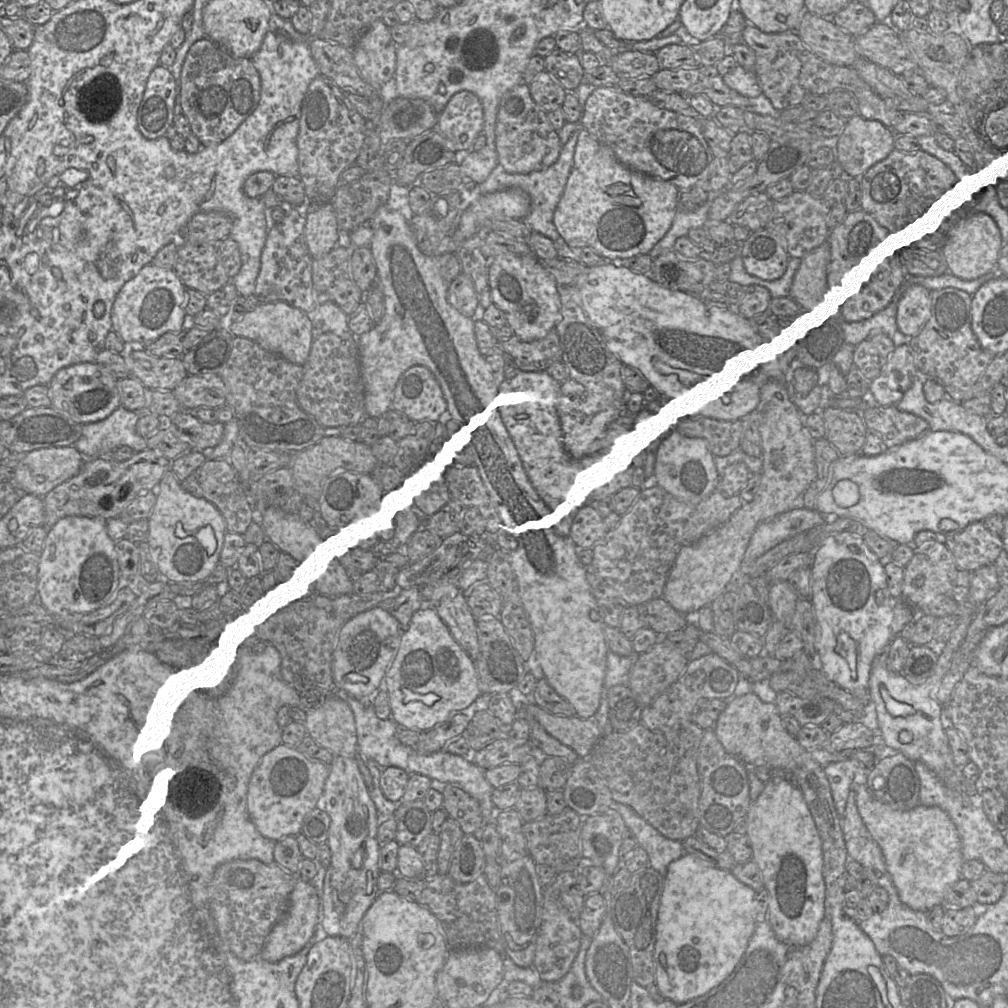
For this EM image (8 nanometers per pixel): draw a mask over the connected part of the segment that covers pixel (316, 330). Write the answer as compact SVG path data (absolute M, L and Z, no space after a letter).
M332 302L318 305L307 317L312 323L313 341L328 332L343 339L355 337L349 328L349 316Z

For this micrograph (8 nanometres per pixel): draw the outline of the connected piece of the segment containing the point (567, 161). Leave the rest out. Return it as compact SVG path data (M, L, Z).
M580 121L578 129L571 135L567 143L562 146L557 161L547 169L534 171L528 174L511 174L506 172L498 163L488 178L479 184L482 195L512 187L519 187L524 190L531 198L531 209L522 221L531 229L531 231L540 233L551 239L554 242L555 248L557 245L566 244L553 223L553 217L555 209L564 193L573 167L575 148L578 136L582 129L584 129L584 127L581 125Z

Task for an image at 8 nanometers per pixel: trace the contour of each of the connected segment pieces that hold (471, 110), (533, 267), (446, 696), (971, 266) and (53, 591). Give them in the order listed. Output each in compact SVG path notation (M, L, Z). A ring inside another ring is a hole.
M463 90L454 94L438 114L435 129L448 141L448 147L457 152L470 150L483 126L481 100L473 92ZM462 135L466 135L465 141L460 139Z
M504 253L490 260L489 285L492 303L501 310L521 342L531 343L556 330L562 319L558 285L536 256Z
M419 608L409 625L402 629L394 658L385 673L383 687L388 693L392 720L399 726L419 732L432 729L447 721L453 714L472 704L480 695L474 661L456 642L434 608Z
M975 208L950 226L941 253L951 274L963 280L974 280L995 270L1002 246L1001 233L994 219Z
M67 516L47 533L38 565L38 598L53 615L80 619L110 605L120 584L115 542L106 530L106 520L86 516Z

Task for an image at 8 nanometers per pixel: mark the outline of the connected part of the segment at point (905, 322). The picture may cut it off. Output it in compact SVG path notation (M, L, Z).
M911 285L901 296L896 314L899 330L906 336L917 335L931 316L931 290Z

